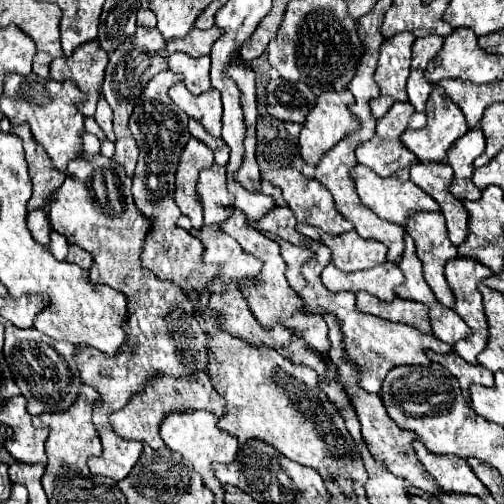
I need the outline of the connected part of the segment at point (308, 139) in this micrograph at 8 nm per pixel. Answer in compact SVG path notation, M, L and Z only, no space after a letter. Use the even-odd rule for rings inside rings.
M326 91L320 93L314 109L308 113L308 121L304 123L304 129L300 133L300 153L302 159L310 165L316 167L320 163L320 157L330 151L338 141L342 141L344 137L348 137L350 133L356 133L360 129L360 121L358 117L348 109L352 105L354 97L352 93L344 91L344 93L334 93L334 91Z

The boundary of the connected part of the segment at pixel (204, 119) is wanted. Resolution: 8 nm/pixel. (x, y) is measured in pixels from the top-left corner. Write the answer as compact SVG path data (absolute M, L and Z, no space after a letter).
M176 83L172 85L172 89L168 91L168 95L172 97L172 101L176 101L176 105L180 105L180 109L192 117L198 119L210 135L220 137L222 131L222 99L220 99L220 91L210 89L202 95L192 95L184 83Z

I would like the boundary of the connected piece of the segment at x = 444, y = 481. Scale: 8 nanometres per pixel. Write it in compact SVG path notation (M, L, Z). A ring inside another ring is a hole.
M420 439L414 441L414 449L422 465L428 469L428 473L438 481L438 485L444 491L476 495L482 499L482 483L478 481L474 471L468 467L466 459L455 455L430 453Z

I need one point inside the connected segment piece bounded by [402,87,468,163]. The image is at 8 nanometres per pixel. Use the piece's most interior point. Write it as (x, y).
(446, 123)

